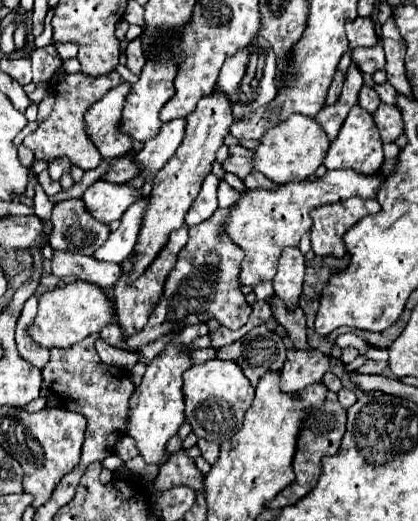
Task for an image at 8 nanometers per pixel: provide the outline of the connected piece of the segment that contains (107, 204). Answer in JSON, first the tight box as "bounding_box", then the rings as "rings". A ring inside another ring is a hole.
{"bounding_box":[85,180,141,222],"rings":[[[97,180],[95,184],[91,184],[85,194],[85,206],[91,212],[93,218],[97,218],[99,222],[113,222],[119,220],[123,216],[123,212],[141,198],[141,190],[129,186],[109,186],[109,182]]]}

